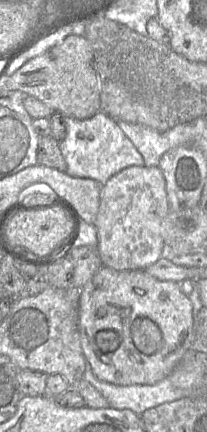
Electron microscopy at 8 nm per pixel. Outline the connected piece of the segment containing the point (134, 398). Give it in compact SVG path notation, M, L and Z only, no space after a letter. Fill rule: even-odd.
M86 363L84 378L89 382L114 409L129 409L137 415L163 403L189 396L186 390L173 386L169 378L155 385L118 386L100 381Z

